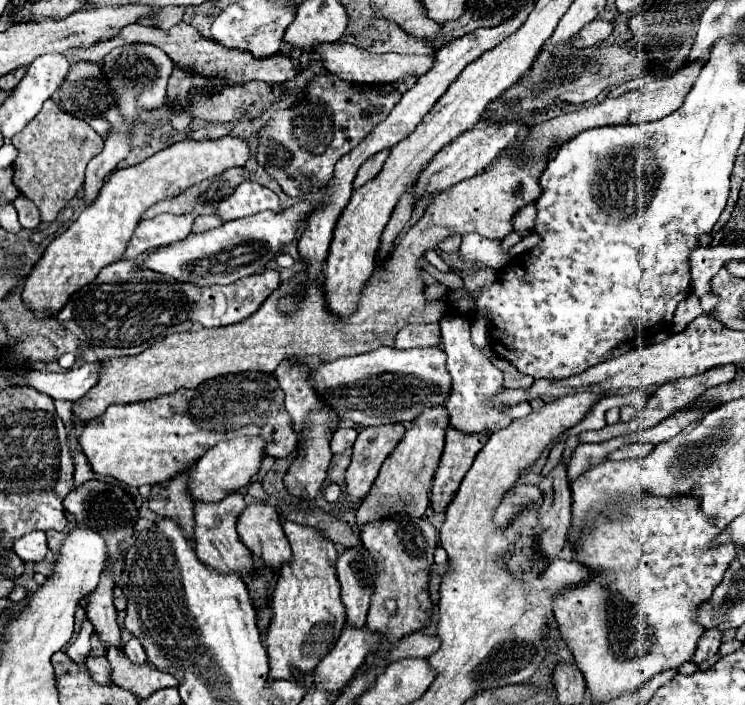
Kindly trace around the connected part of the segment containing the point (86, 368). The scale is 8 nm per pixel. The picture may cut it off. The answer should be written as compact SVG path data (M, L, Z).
M85 362L79 368L71 368L63 374L29 372L25 384L51 396L53 400L79 400L83 398L101 376L101 362Z

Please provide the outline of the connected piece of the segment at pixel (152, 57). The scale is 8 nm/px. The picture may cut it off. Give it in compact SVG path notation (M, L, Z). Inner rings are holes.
M125 44L119 48L113 48L103 58L103 76L107 78L109 92L115 96L117 106L109 106L101 116L111 124L111 132L105 138L105 146L101 154L97 154L89 164L85 172L85 200L87 204L93 202L93 198L99 194L105 178L117 168L121 160L127 158L131 152L131 130L135 122L141 118L141 112L153 112L157 108L165 106L165 90L167 90L167 78L173 70L173 60L157 46L149 44Z

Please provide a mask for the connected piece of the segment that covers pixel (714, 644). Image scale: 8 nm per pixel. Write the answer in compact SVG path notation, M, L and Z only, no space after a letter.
M707 630L703 636L701 636L701 640L699 640L699 646L697 646L697 652L695 652L695 656L693 656L693 660L695 662L703 662L703 660L707 660L707 658L711 658L711 656L715 656L717 654L717 650L719 650L719 646L721 646L721 640L723 638L723 632L721 630Z

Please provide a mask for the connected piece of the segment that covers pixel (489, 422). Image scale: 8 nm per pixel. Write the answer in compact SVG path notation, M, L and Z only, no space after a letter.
M445 314L441 318L441 336L445 344L445 354L447 354L447 370L453 378L451 392L447 398L447 408L451 416L451 426L461 430L461 432L483 432L483 430L501 430L505 428L511 420L523 418L531 412L529 404L515 404L513 408L489 408L489 400L497 396L497 392L505 392L507 388L503 386L503 372L491 364L493 350L487 344L485 348L477 348L471 340L469 332L469 320L465 316L457 314Z

